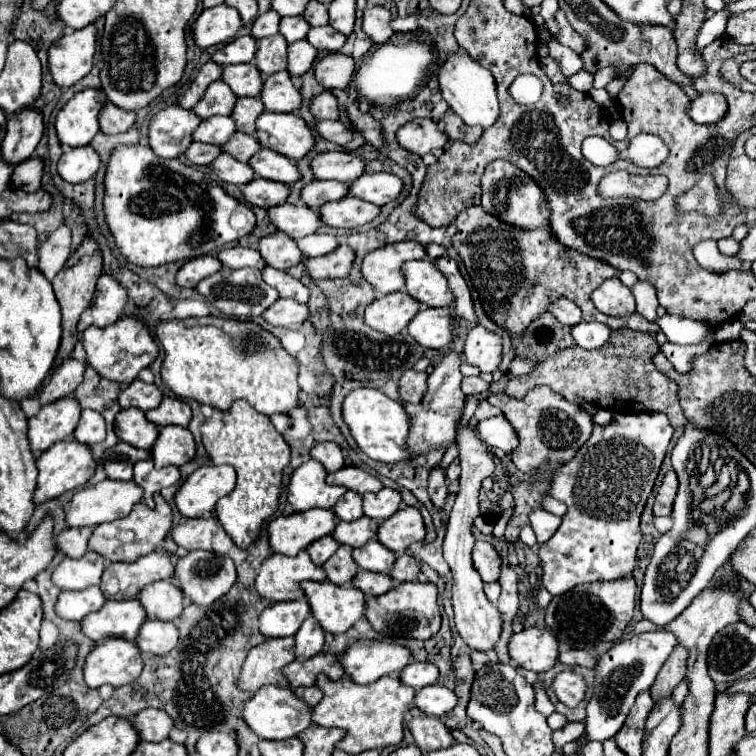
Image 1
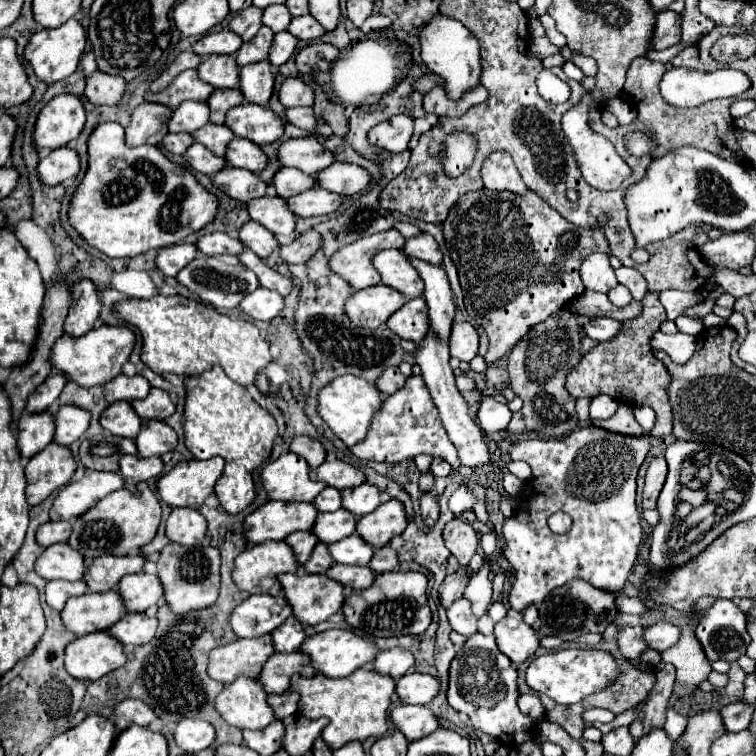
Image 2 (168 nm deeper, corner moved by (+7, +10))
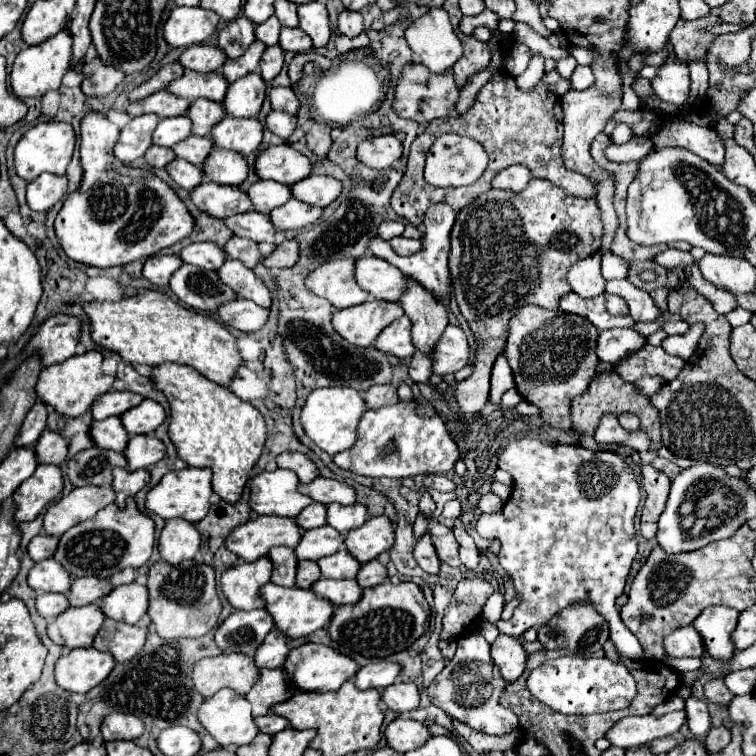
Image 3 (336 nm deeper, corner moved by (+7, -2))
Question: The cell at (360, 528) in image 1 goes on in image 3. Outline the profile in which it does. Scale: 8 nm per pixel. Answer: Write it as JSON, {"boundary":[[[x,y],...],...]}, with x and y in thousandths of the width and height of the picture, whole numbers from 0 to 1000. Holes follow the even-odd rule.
{"boundary":[[[423,696],[399,704],[399,712],[389,725],[389,733],[394,741],[423,741],[447,730],[452,722],[455,709],[450,704],[444,704],[439,696]]]}

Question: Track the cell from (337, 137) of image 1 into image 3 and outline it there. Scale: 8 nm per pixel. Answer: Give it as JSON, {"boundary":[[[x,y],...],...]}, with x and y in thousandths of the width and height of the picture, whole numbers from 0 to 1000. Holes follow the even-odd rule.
{"boundary":[[[354,148],[354,153],[352,153],[352,169],[360,175],[360,177],[365,177],[365,180],[370,180],[373,185],[378,185],[386,175],[389,175],[389,169],[392,169],[392,153],[381,153],[381,151],[376,151],[376,148]]]}

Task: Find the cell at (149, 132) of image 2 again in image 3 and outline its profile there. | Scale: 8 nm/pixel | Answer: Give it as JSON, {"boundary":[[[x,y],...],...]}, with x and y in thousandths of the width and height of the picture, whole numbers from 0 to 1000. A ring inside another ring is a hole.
{"boundary":[[[201,151],[175,156],[159,172],[156,188],[151,193],[151,206],[164,217],[172,217],[175,212],[190,206],[190,201],[201,193],[198,183],[201,183],[206,164],[209,164],[209,156],[201,153]]]}

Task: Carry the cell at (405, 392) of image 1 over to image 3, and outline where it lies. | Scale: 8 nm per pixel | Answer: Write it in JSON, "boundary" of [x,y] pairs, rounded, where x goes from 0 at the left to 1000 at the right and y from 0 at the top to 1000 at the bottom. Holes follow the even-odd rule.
{"boundary":[[[516,508],[513,511],[492,511],[481,521],[481,532],[487,540],[505,540],[513,534],[524,534],[526,532],[524,513]]]}

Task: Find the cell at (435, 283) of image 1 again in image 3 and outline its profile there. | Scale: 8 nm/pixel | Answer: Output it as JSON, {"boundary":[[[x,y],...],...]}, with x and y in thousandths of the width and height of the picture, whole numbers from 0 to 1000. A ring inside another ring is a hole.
{"boundary":[[[479,339],[471,344],[471,376],[500,397],[526,399],[534,386],[534,362],[497,339]]]}

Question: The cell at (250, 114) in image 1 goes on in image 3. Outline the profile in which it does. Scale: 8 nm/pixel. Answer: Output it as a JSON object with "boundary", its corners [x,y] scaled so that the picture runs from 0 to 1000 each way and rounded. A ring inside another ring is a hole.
{"boundary":[[[254,132],[246,153],[254,159],[254,177],[257,180],[275,180],[280,167],[288,164],[299,151],[291,135],[280,132]]]}

